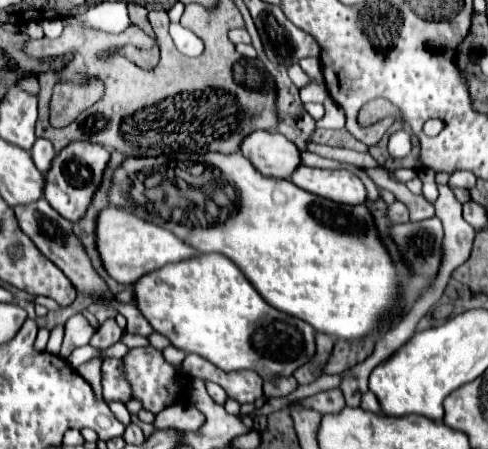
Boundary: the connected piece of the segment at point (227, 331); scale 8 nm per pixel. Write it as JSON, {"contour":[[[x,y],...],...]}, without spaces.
{"contour":[[[205,253],[201,257],[193,257],[193,261],[165,265],[165,269],[157,269],[157,273],[147,273],[141,277],[141,281],[133,285],[133,295],[137,309],[149,321],[149,325],[157,333],[165,335],[173,347],[185,353],[201,355],[223,371],[251,369],[263,379],[275,379],[279,375],[291,375],[315,353],[315,329],[309,323],[281,313],[265,303],[255,287],[237,269],[237,265],[225,255]]]}

